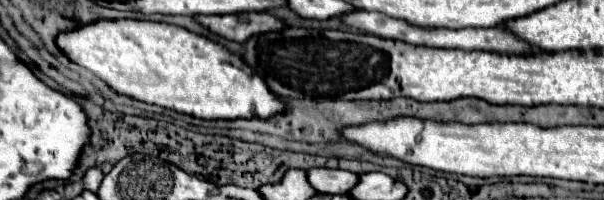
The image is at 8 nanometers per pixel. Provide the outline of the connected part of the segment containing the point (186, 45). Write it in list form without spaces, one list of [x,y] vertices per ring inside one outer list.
[[[145,19],[93,21],[83,29],[59,33],[55,43],[71,63],[89,69],[113,91],[143,103],[199,119],[271,117],[285,111],[283,101],[269,91],[265,81],[239,55],[177,25]]]

